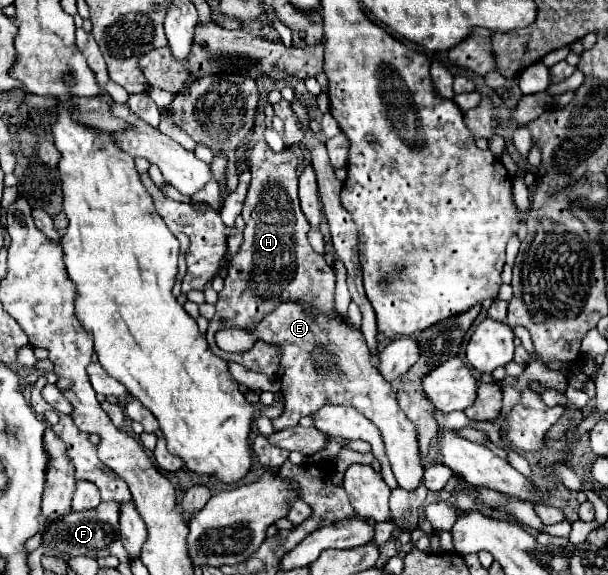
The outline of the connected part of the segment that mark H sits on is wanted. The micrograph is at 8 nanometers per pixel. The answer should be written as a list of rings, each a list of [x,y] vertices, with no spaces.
[[[257,141],[251,147],[251,183],[241,211],[241,217],[247,223],[243,231],[243,245],[227,269],[225,287],[215,303],[217,313],[209,321],[207,329],[207,343],[215,355],[225,361],[237,361],[243,367],[265,375],[273,375],[277,371],[277,349],[271,349],[271,345],[263,341],[255,341],[255,345],[245,353],[227,353],[217,347],[215,333],[229,327],[255,331],[257,323],[283,301],[311,303],[323,311],[331,311],[335,305],[335,271],[327,265],[323,255],[311,249],[307,241],[309,223],[299,207],[297,167],[299,159],[289,147],[279,153],[275,153],[265,141]]]

